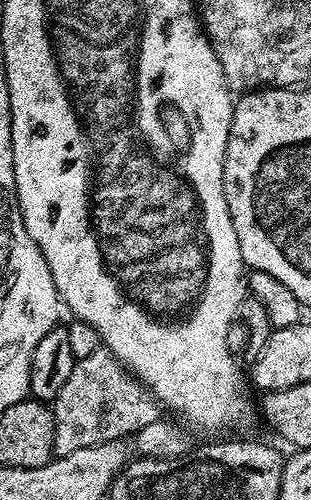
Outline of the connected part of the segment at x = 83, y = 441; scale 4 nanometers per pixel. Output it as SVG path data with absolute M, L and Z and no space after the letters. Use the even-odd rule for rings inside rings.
M101 348L90 356L75 359L69 380L65 380L61 392L57 392L53 413L53 448L58 457L64 458L69 456L69 452L77 452L77 448L93 448L97 444L130 439L147 424L153 424L161 418L161 407L150 390L126 366L119 363L110 350Z

